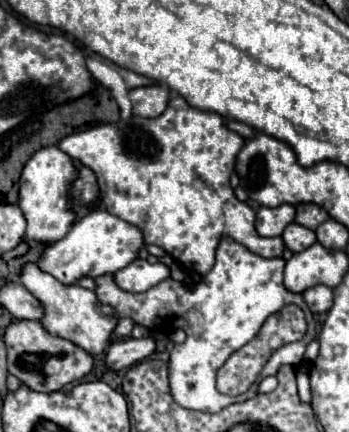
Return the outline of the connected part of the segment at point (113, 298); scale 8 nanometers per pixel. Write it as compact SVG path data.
M222 237L220 239L220 245L216 249L216 265L212 267L212 271L192 289L186 289L182 283L174 281L174 279L164 279L160 281L158 285L154 285L152 289L144 291L144 293L128 293L128 291L122 291L114 281L112 281L112 275L102 275L96 279L96 295L100 299L100 303L104 305L110 305L116 309L116 315L118 317L130 317L134 319L134 323L140 323L140 325L146 325L148 329L156 329L156 331L162 331L162 333L170 333L174 329L184 329L186 331L186 341L180 343L180 345L174 345L172 349L172 355L170 355L170 391L172 391L172 397L178 405L186 407L186 409L194 409L194 411L208 411L208 413L218 413L220 409L232 405L232 403L240 403L240 401L246 401L250 397L256 395L256 383L260 383L260 379L254 381L254 385L248 389L248 395L238 395L238 397L228 397L228 395L222 395L218 389L216 389L216 371L224 365L224 361L228 361L228 357L238 351L240 347L244 347L252 337L256 337L256 333L260 331L260 327L264 325L264 321L278 313L284 305L298 305L304 313L306 313L306 319L308 319L308 333L304 337L304 341L296 341L296 343L288 343L280 349L276 349L276 353L272 353L272 359L268 359L268 363L264 365L262 369L262 379L268 377L268 375L276 375L280 367L284 365L300 365L302 359L304 359L304 351L306 351L306 345L316 339L316 321L314 321L314 315L310 313L310 309L304 305L304 299L302 295L296 295L296 293L290 293L284 283L282 283L282 273L284 273L284 261L280 257L276 259L266 259L266 257L260 257L252 251L248 251L244 245L236 243L234 239L230 237Z

